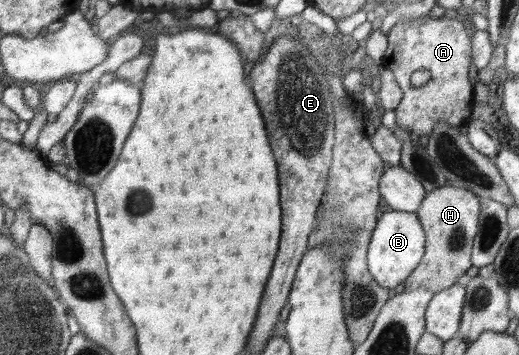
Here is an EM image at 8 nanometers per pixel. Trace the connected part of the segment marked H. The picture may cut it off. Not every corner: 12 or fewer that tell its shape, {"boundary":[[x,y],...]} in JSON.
{"boundary":[[447,183],[416,214],[426,233],[405,292],[433,296],[472,267],[480,197]]}

